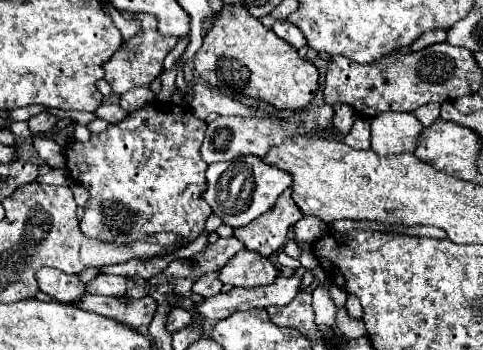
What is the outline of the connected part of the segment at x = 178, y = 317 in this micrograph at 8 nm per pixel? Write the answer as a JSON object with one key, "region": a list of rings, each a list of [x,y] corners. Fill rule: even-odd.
{"region":[[[171,308],[169,314],[167,314],[165,328],[167,328],[167,332],[175,334],[177,330],[185,328],[189,322],[191,322],[191,314],[187,310],[183,310],[183,308]]]}

